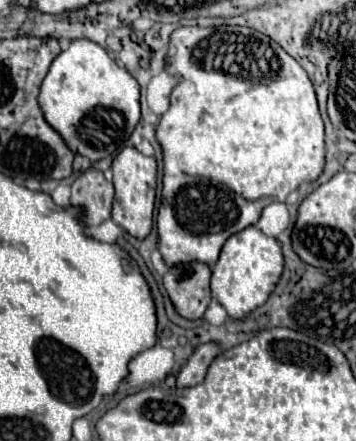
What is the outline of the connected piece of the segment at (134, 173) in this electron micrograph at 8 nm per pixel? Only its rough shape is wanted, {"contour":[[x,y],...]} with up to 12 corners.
{"contour":[[135,147],[113,159],[113,221],[153,229],[157,161]]}

